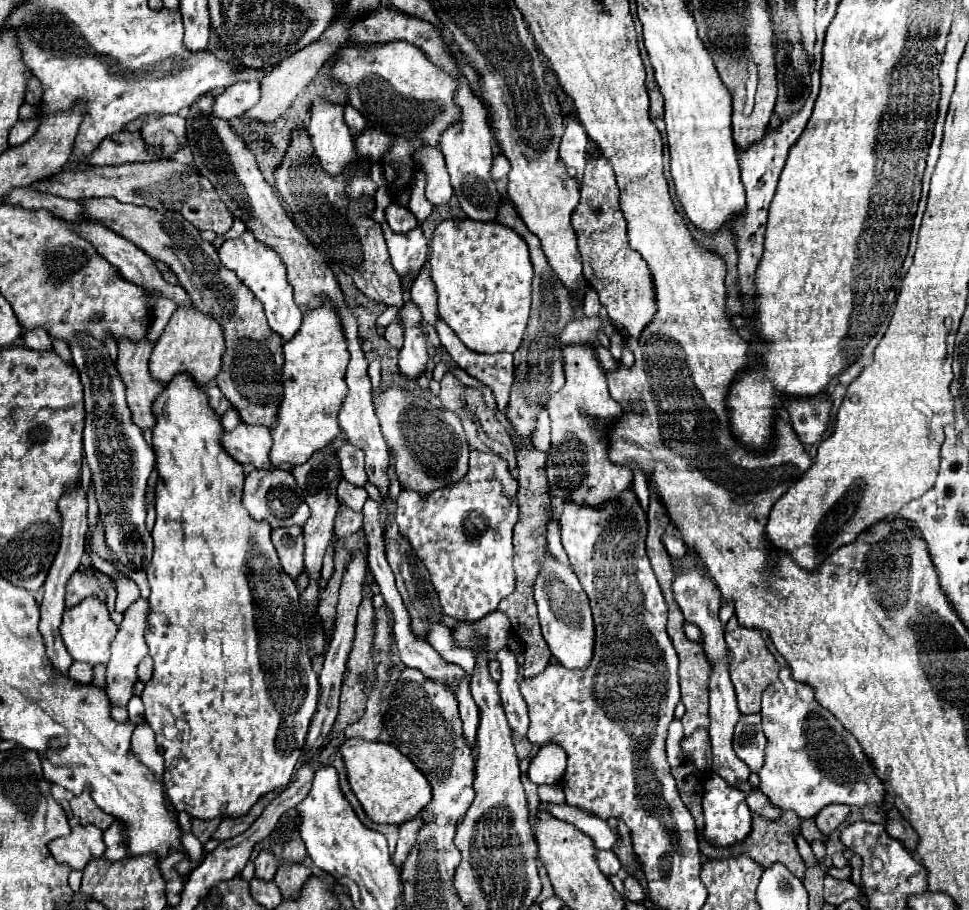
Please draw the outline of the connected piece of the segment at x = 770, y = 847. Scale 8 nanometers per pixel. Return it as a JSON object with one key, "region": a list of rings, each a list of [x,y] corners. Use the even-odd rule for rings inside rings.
{"region":[[[783,812],[781,820],[767,820],[759,814],[753,814],[753,830],[749,834],[749,838],[745,842],[739,842],[731,848],[711,848],[711,844],[699,840],[699,846],[701,846],[701,854],[705,858],[715,858],[715,860],[721,860],[721,858],[731,858],[731,856],[741,856],[741,854],[749,854],[751,860],[755,860],[759,866],[771,866],[775,862],[781,862],[785,864],[795,876],[799,876],[803,880],[803,858],[799,856],[797,852],[797,846],[795,846],[795,834],[799,834],[799,816],[795,812]]]}

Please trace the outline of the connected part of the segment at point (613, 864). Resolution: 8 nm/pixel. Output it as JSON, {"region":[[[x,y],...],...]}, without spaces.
{"region":[[[597,850],[597,864],[605,876],[615,876],[621,870],[621,862],[613,850]]]}

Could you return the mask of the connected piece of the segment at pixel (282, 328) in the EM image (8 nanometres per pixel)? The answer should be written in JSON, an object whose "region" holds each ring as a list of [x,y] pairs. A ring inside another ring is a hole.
{"region":[[[251,230],[241,234],[241,238],[237,238],[237,240],[225,240],[217,252],[219,252],[221,264],[225,268],[233,270],[239,276],[239,280],[253,292],[253,296],[263,304],[271,330],[275,330],[285,342],[291,340],[299,332],[299,326],[303,322],[303,312],[293,300],[293,290],[291,290],[291,284],[287,282],[285,266],[283,266],[279,254],[275,250],[263,246],[259,240],[255,240]]]}

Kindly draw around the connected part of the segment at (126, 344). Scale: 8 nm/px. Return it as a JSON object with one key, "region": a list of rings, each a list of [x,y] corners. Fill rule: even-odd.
{"region":[[[147,338],[139,342],[123,340],[119,342],[119,358],[117,358],[117,370],[125,384],[127,394],[127,406],[131,410],[131,420],[141,430],[153,430],[155,426],[155,414],[153,414],[153,402],[163,392],[163,386],[155,382],[149,374],[149,354],[153,346],[147,342]]]}

